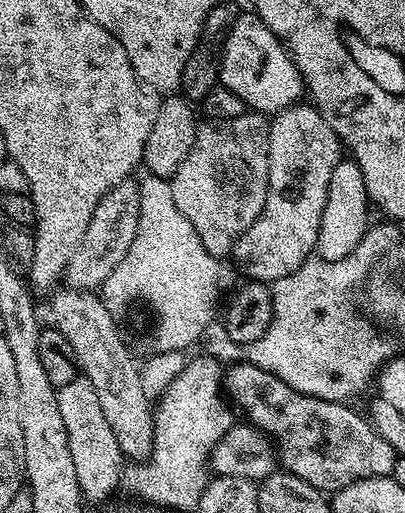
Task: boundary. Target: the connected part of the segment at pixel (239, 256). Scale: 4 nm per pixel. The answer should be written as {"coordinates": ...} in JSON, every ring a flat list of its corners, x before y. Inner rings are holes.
{"coordinates":[[300,102,286,108,270,121,270,126,269,186,265,206,257,222,253,222,253,226,249,226,245,234,241,234,233,253,236,266,251,282,274,282,285,278,285,274,293,274,293,270,297,270,297,266,301,266,301,262,305,262,315,252,317,230,321,230,321,214,325,210,325,198,329,190,329,178,333,175,333,166,337,166,341,159,339,135,310,103]]}

